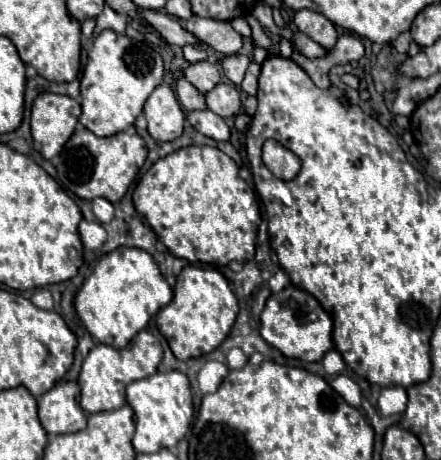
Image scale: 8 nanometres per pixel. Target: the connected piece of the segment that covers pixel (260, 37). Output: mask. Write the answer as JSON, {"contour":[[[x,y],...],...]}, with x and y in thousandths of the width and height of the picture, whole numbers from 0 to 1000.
{"contour":[[[562,37],[562,50],[567,50],[567,59],[571,59],[571,93],[576,93],[580,102],[603,107],[603,111],[612,115],[612,107],[617,107],[617,89],[612,89],[608,76],[599,72],[594,54],[590,54],[580,41],[571,41],[571,37]]]}

